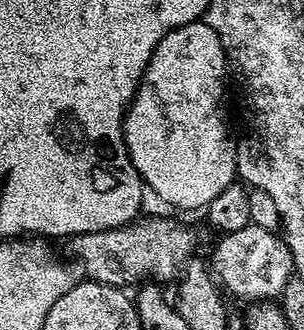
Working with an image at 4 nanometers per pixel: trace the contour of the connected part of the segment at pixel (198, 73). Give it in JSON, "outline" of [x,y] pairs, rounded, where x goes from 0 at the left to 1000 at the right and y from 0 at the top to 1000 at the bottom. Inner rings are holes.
{"outline":[[[671,58],[635,61],[622,73],[605,73],[553,97],[523,127],[523,139],[510,139],[477,203],[477,221],[464,227],[464,258],[451,264],[438,306],[424,315],[424,336],[411,345],[411,439],[444,515],[484,561],[487,579],[493,570],[510,591],[533,594],[549,615],[572,618],[582,630],[671,633],[711,594],[734,588],[734,576],[747,576],[747,564],[770,555],[780,533],[780,442],[770,415],[753,415],[753,376],[740,367],[740,218],[747,230],[740,155],[707,91],[694,91],[694,79],[674,70]]]}

